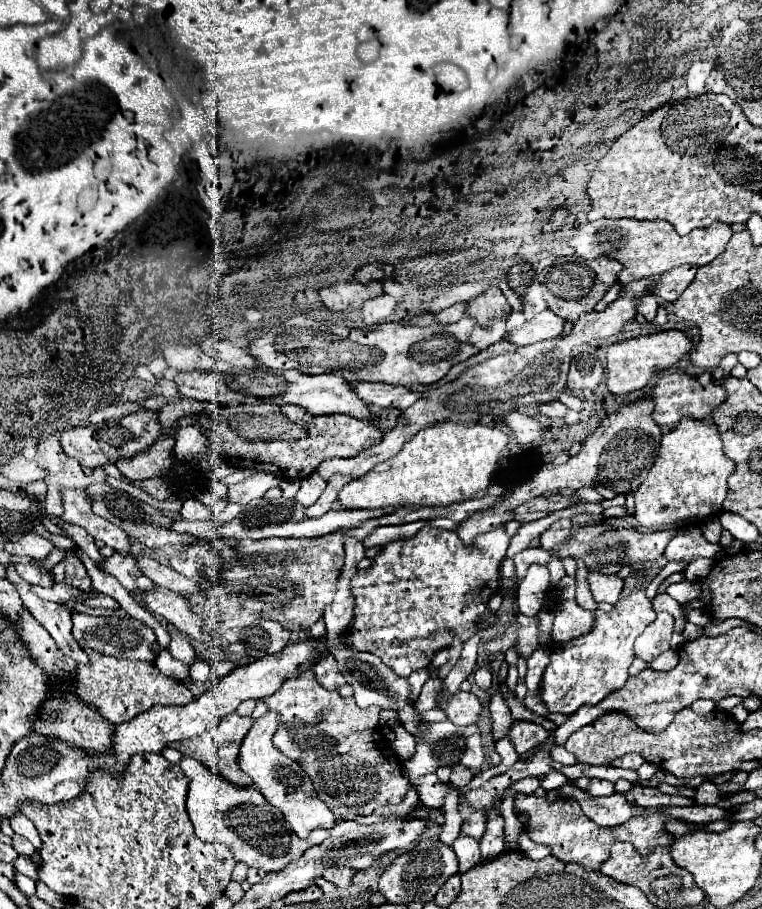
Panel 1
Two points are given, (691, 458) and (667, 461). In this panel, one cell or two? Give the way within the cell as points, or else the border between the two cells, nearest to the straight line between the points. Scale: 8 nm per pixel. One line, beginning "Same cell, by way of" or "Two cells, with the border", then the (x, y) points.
Same cell, by way of (677, 474)

